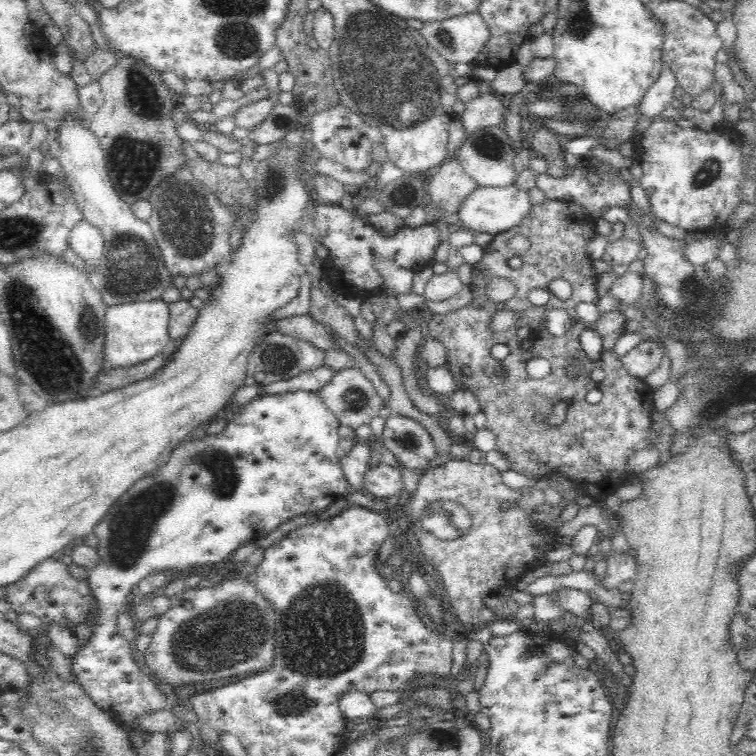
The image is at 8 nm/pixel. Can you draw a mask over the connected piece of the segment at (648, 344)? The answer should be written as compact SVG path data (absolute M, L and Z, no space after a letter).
M643 339L640 343L629 350L623 357L623 365L628 374L638 379L645 380L648 374L652 374L662 358L662 349L653 339Z

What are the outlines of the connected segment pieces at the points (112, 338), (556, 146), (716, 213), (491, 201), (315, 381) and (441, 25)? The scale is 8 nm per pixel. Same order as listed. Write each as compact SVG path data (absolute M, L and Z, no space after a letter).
M163 299L110 306L105 310L106 366L128 366L144 362L161 350L171 340L169 337L170 309Z
M539 129L532 133L532 155L544 159L544 173L552 178L566 178L568 174L572 174L573 168L566 164L565 151L560 146L557 134L550 132L548 129Z
M671 114L653 118L648 129L635 143L635 159L643 168L640 184L648 195L655 217L687 231L704 231L704 228L715 227L724 230L726 220L733 212L733 208L744 202L736 196L737 187L744 175L741 168L743 154L738 148L738 142L740 142L740 134L732 130L730 125L726 128L717 126L706 131L696 126L683 128Z
M477 185L469 196L457 207L459 223L462 228L475 234L487 232L493 236L507 230L515 230L516 224L527 218L530 210L529 194L518 190L516 185L480 186Z
M322 363L318 368L300 373L298 376L279 380L265 387L264 394L283 394L297 392L298 390L308 390L317 393L323 386L326 386L337 374L336 368L326 366Z
M477 12L424 23L418 33L445 62L469 66L489 36L488 27Z

